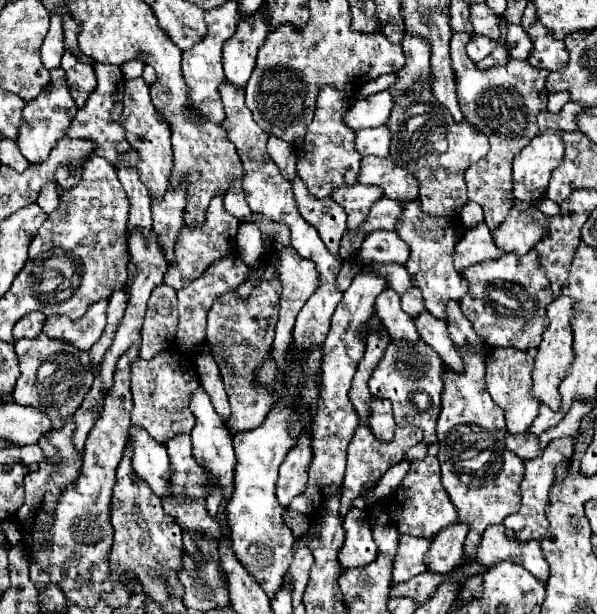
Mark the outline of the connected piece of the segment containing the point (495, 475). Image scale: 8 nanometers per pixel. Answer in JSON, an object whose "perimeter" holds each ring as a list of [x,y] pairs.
{"perimeter":[[[459,349],[465,371],[445,371],[445,391],[441,395],[441,415],[437,419],[439,437],[439,463],[441,481],[453,505],[457,507],[459,521],[471,525],[465,539],[465,555],[473,557],[483,531],[489,525],[503,523],[505,517],[519,511],[521,493],[519,483],[525,473],[523,461],[505,447],[507,427],[503,409],[489,397],[485,385],[485,357]]]}

